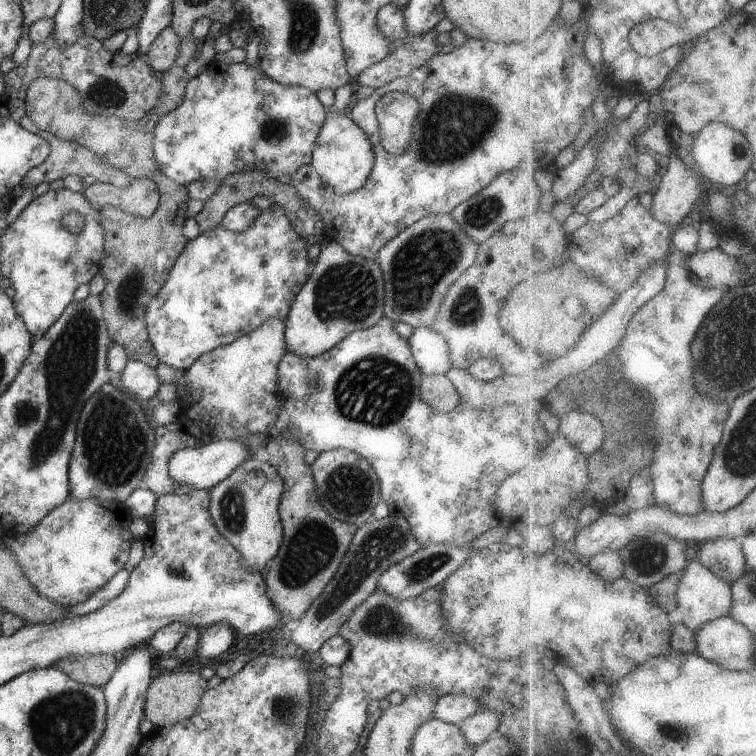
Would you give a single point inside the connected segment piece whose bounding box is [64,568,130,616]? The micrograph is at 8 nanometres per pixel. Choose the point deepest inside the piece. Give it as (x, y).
(116, 585)

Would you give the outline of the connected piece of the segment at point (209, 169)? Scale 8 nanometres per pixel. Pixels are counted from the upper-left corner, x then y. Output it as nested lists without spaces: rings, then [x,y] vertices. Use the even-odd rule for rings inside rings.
[[[245,61],[230,64],[228,70],[218,69],[218,65],[212,63],[200,75],[190,78],[182,104],[157,122],[153,153],[161,171],[184,186],[202,179],[222,182],[231,174],[252,170],[290,186],[291,176],[301,166],[311,164],[316,139],[326,117],[326,109],[309,88],[283,85],[272,80],[260,67],[252,67]]]

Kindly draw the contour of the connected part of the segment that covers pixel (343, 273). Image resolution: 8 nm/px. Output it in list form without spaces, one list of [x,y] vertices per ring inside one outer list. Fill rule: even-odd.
[[[326,240],[320,242],[320,253],[312,274],[298,291],[290,312],[284,320],[285,343],[288,351],[306,358],[316,358],[330,350],[338,341],[354,331],[373,327],[384,316],[384,277],[377,261],[371,261],[346,252],[340,244]]]

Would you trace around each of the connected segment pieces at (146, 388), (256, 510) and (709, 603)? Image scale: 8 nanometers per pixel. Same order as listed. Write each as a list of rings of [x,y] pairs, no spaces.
[[[129,360],[121,372],[121,380],[122,390],[140,400],[155,396],[161,384],[156,371],[140,361]]]
[[[252,456],[239,464],[230,476],[209,490],[209,511],[218,532],[242,555],[243,563],[253,571],[264,572],[284,540],[279,504],[285,484],[268,462]]]
[[[700,560],[690,561],[685,570],[685,577],[678,591],[679,601],[683,609],[684,622],[699,631],[706,623],[718,620],[722,617],[730,617],[733,614],[734,587],[730,581],[719,577],[711,568],[708,568]]]

